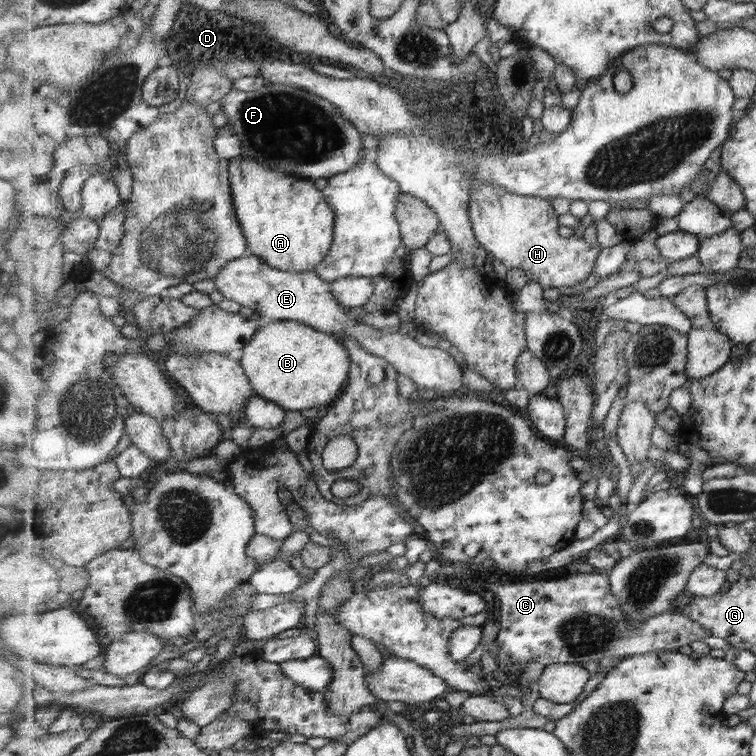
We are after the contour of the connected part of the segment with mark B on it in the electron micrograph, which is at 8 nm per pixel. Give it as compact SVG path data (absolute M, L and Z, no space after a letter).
M297 321L266 322L240 359L256 394L287 410L332 405L349 380L352 360L341 338Z

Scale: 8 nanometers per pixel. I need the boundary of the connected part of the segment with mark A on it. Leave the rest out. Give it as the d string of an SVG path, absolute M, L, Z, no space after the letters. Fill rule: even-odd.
M230 159L229 176L237 217L252 253L273 268L291 272L316 269L333 246L336 212L313 180L279 172L255 159Z

